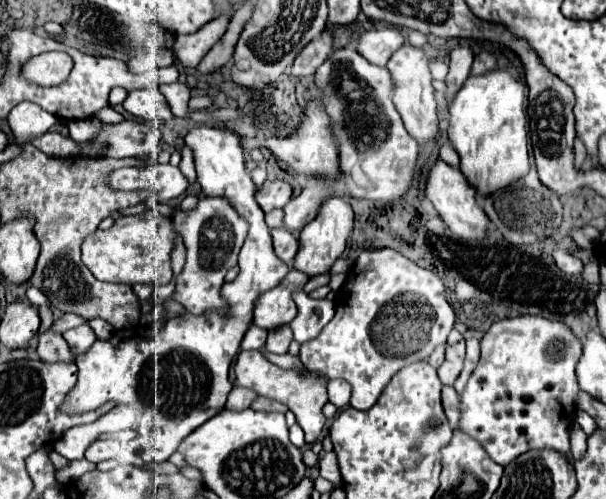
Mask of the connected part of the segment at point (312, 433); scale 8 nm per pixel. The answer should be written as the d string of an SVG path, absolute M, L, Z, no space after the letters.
M240 351L238 359L236 359L236 365L234 365L234 373L236 373L234 387L246 387L246 389L252 389L254 393L258 393L262 397L268 397L268 399L284 403L296 415L298 425L304 429L308 447L314 441L320 439L324 423L326 423L326 417L322 415L322 407L328 401L326 379L324 377L320 377L316 373L310 373L310 371L304 371L304 373L284 371L278 365L270 363L262 355L262 351Z

